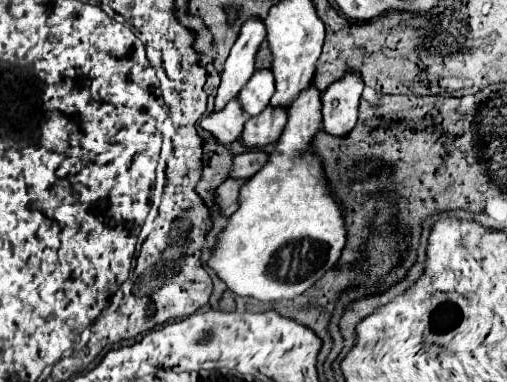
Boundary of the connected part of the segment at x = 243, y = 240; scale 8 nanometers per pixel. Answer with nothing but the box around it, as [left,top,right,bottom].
[209,82,345,300]

